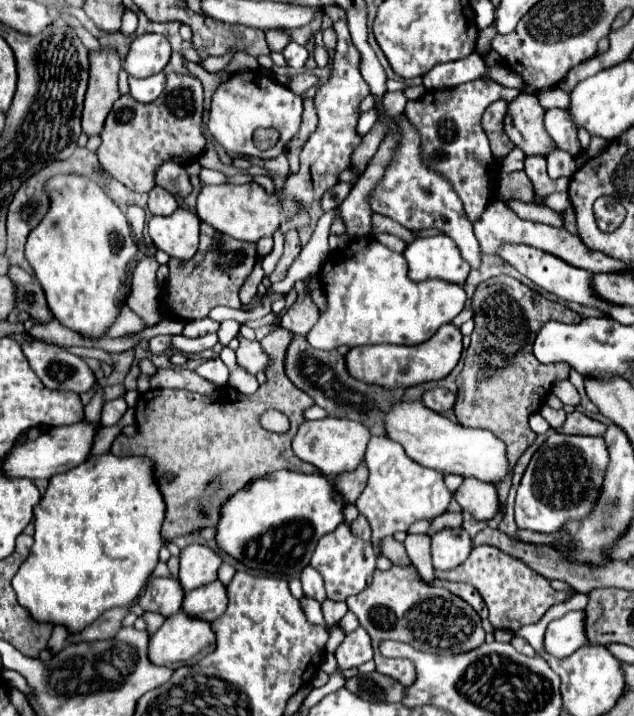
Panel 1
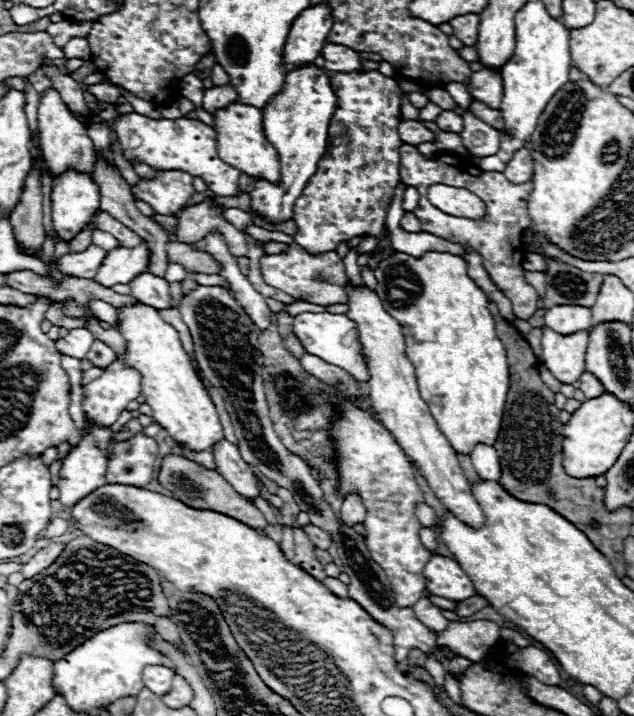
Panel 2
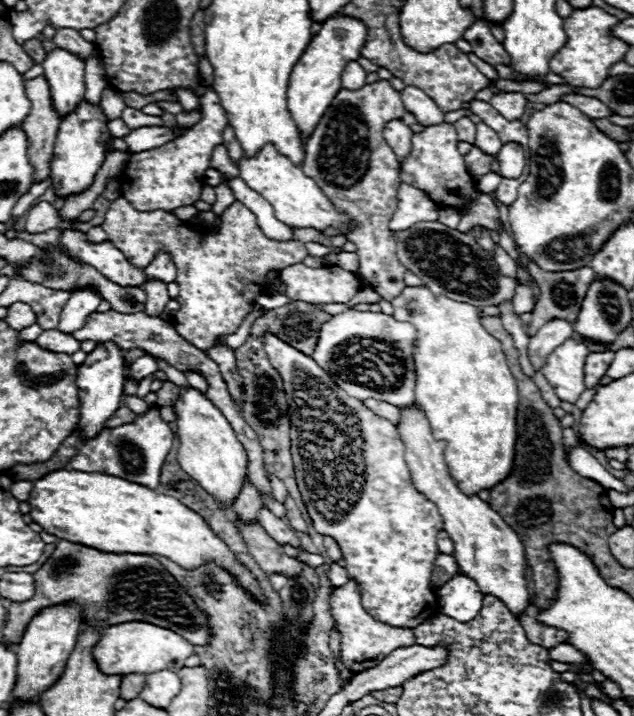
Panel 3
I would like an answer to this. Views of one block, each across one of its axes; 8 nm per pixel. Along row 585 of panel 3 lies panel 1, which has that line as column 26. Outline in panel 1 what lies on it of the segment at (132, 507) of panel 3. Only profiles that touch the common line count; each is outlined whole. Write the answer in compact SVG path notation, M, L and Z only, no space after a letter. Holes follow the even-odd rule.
M80 174L52 176L52 180L44 184L44 192L48 192L50 208L44 220L40 220L40 224L28 234L26 260L42 284L48 306L60 324L86 336L104 336L124 304L122 292L126 284L126 264L134 260L138 250L132 230L128 228L128 220L94 180Z

